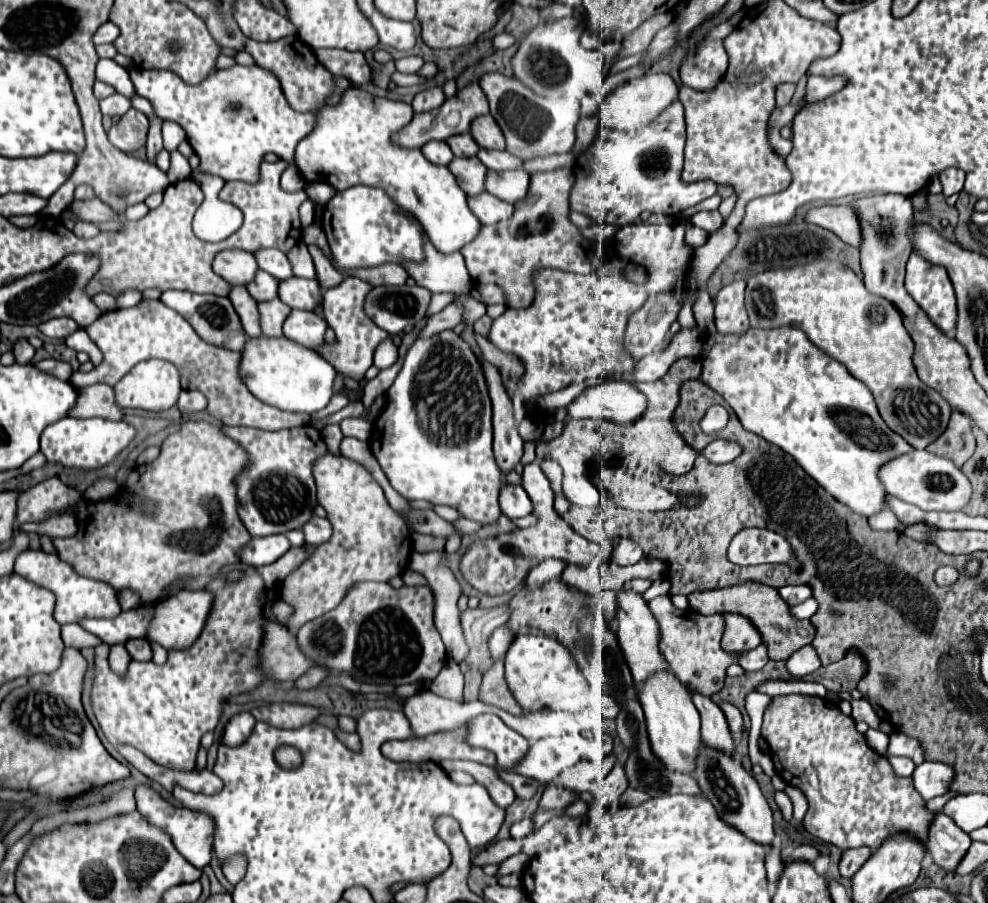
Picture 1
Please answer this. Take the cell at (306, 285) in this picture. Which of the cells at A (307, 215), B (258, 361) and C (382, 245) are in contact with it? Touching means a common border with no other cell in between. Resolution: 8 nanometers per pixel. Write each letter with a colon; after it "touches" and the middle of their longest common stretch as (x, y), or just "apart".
A: apart
B: apart
C: apart

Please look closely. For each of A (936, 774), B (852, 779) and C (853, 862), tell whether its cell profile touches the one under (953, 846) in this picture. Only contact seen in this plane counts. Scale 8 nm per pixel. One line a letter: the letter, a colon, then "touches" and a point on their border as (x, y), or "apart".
A: apart
B: touches (930, 828)
C: apart

